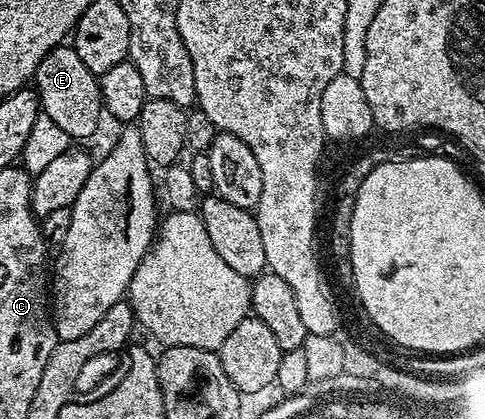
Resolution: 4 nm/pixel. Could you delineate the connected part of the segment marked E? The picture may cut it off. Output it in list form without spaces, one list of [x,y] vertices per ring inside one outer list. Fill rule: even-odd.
[[[62,43],[43,55],[35,78],[37,97],[41,101],[41,112],[51,117],[56,126],[72,139],[89,137],[101,125],[103,106],[101,104],[101,83],[98,74],[87,71],[73,49],[72,44]]]

